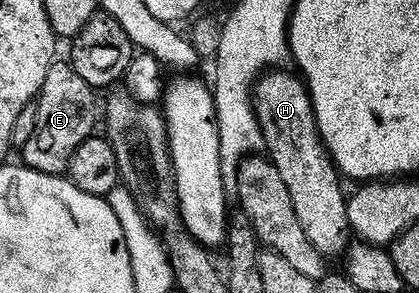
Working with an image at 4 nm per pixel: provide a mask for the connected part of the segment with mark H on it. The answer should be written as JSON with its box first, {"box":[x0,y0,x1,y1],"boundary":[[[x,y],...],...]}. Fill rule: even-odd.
{"box":[251,70,348,258],"boundary":[[[267,70],[256,79],[251,93],[251,104],[263,135],[266,155],[277,166],[277,174],[289,189],[293,214],[305,230],[305,238],[324,258],[342,257],[348,247],[347,196],[339,185],[340,173],[331,162],[328,150],[315,125],[315,115],[307,85],[294,71]]]}

